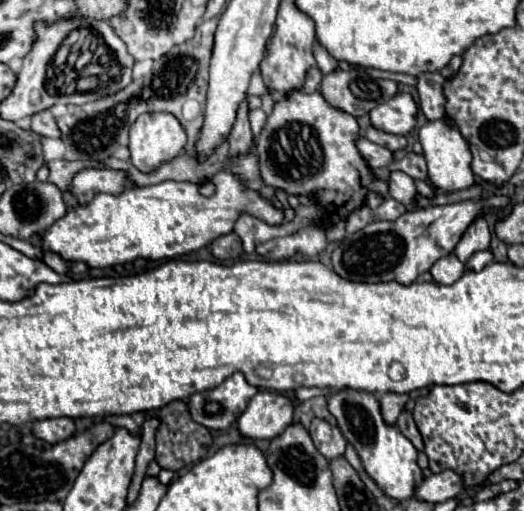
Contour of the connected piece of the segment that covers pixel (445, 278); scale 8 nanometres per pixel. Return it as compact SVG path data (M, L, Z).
M454 253L438 259L438 261L432 265L432 269L430 269L434 281L436 281L436 283L442 283L442 285L450 285L450 283L458 281L458 279L464 275L464 271L466 271L464 263L462 263Z

